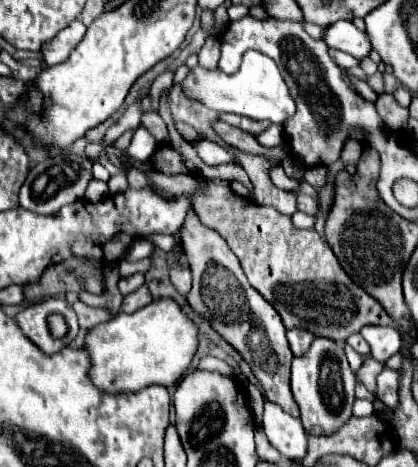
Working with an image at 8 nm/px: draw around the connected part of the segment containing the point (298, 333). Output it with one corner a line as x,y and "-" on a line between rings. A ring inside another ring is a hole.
289,330
287,338
289,338
289,344
291,344
293,356
301,356
311,348
315,336
311,332
307,332
307,330

